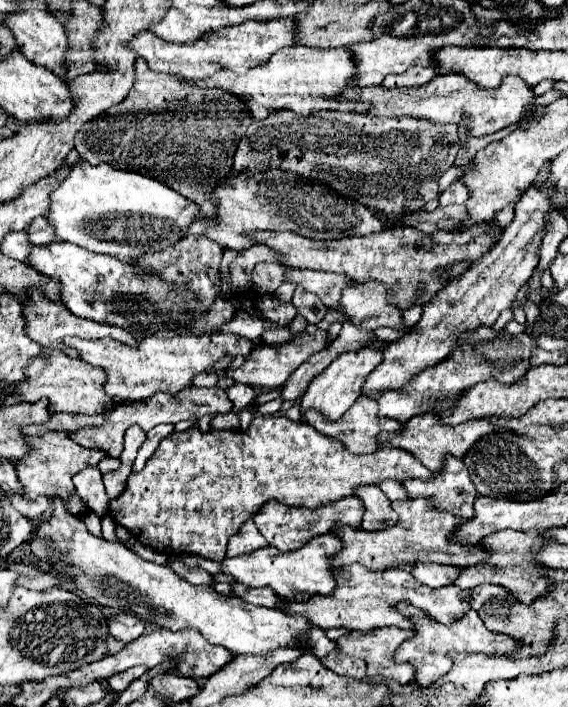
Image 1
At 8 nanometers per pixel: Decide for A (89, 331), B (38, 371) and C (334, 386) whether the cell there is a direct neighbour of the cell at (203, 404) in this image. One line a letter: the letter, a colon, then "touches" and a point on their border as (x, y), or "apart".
A: apart
B: touches (113, 407)
C: apart

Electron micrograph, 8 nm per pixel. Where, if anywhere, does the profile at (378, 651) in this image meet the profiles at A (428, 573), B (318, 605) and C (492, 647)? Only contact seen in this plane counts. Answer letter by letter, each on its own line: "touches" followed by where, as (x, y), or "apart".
A: apart
B: touches (381, 627)
C: touches (407, 661)

